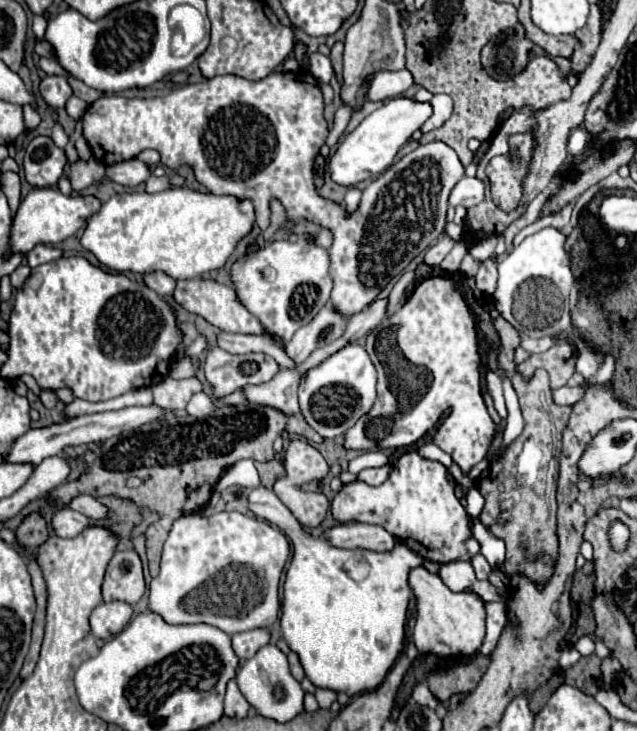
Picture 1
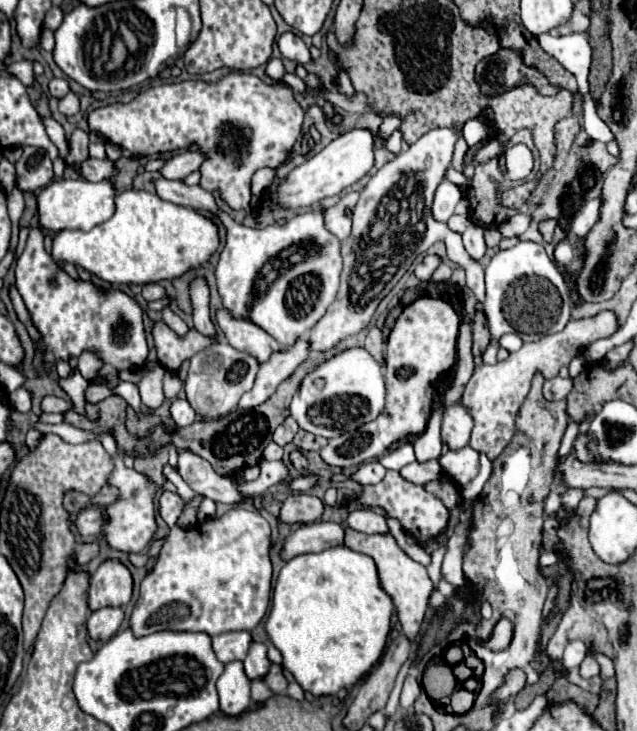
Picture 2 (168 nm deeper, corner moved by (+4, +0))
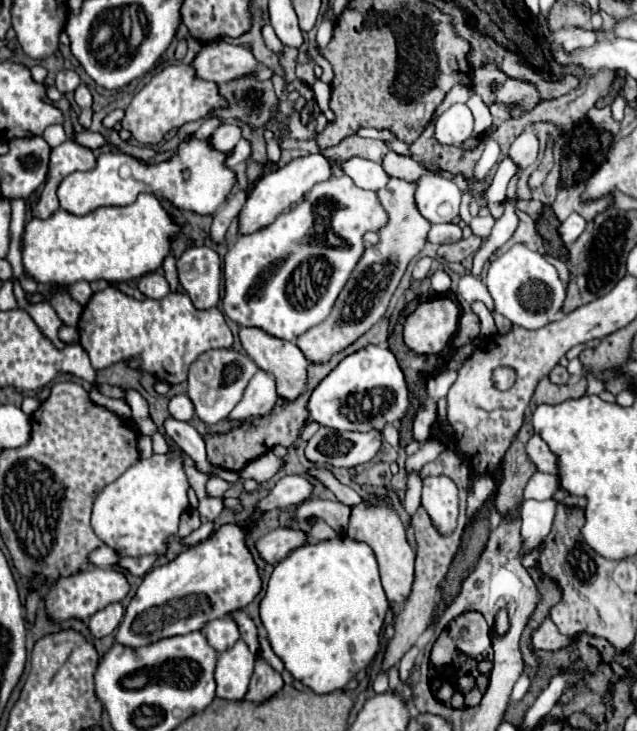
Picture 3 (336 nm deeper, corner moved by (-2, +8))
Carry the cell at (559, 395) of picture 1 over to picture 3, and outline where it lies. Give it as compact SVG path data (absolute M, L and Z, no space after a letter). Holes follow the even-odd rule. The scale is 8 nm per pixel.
M557 364L557 366L551 370L549 378L551 378L551 382L553 382L553 384L567 384L567 382L569 382L569 378L571 378L571 374L567 372L567 368L563 368L561 364Z

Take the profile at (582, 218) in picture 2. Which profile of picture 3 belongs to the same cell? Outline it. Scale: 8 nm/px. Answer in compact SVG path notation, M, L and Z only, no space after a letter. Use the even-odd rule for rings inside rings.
M573 212L573 214L559 226L559 234L561 234L561 238L563 238L563 244L565 244L565 246L571 246L571 244L579 238L579 234L585 230L585 226L587 226L585 218L583 218L581 214Z

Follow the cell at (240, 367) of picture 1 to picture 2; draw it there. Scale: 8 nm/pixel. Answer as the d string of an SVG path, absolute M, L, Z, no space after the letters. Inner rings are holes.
M227 342L213 344L213 346L197 352L191 358L187 380L185 380L187 402L193 406L193 410L201 418L223 418L223 414L229 414L231 410L235 410L239 398L247 390L251 390L257 370L259 370L259 364L253 356L235 350Z

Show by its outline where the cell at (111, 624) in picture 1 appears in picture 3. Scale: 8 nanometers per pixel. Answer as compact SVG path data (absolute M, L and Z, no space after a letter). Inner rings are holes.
M115 602L115 604L109 604L107 608L99 610L97 614L93 614L89 618L89 630L95 638L103 638L103 636L109 636L117 630L117 626L121 624L123 620L123 614L125 614L125 608Z

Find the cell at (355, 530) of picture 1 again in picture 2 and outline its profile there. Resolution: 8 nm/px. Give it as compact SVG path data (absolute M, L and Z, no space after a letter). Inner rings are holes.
M313 522L301 524L295 532L285 538L285 544L279 552L281 560L291 560L299 554L323 552L331 546L343 544L343 526L335 522Z

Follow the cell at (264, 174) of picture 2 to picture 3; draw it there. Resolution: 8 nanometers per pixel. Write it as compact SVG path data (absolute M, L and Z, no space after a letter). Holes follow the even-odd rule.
M265 130L265 140L267 140L267 158L269 158L269 162L277 164L279 156L281 156L281 148L279 148L279 144L277 144L271 130Z

